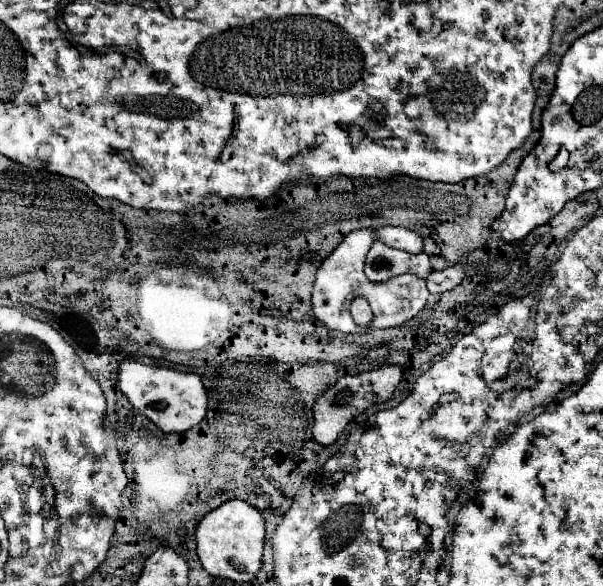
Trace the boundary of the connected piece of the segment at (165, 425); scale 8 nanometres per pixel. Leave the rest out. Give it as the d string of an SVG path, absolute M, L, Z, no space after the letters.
M123 360L119 366L119 388L133 408L147 416L163 432L185 432L199 424L207 414L207 390L199 374L185 374L161 366L145 366L135 360Z

